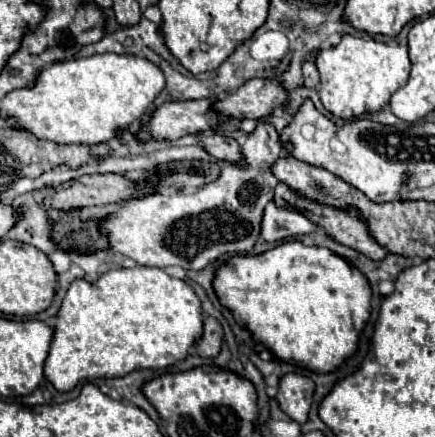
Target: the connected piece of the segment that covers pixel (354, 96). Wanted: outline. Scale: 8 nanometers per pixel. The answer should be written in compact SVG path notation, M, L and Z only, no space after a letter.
M343 35L337 47L319 51L315 63L321 75L321 103L335 119L341 121L353 121L369 113L379 113L385 105L389 105L389 97L407 83L411 73L411 61L405 45L387 45L353 35Z

